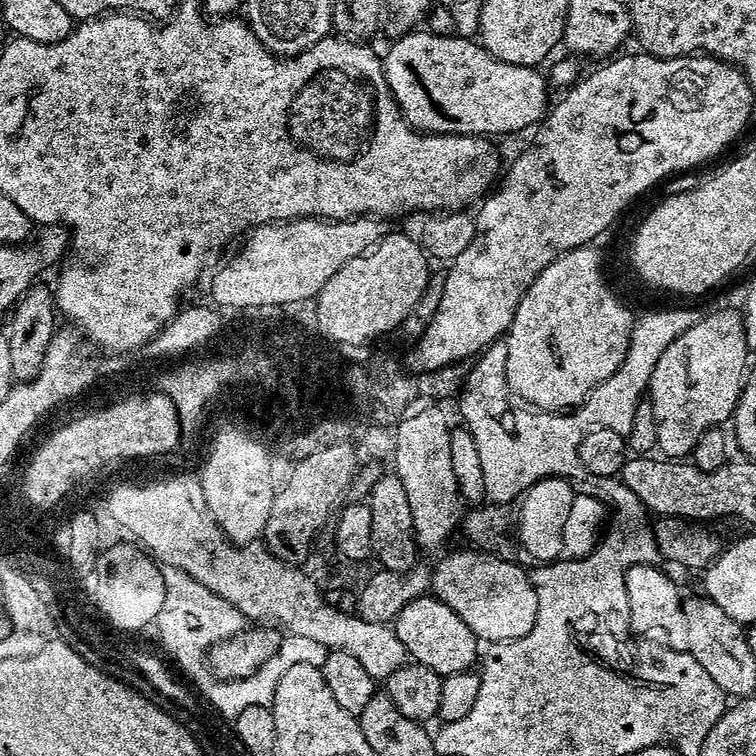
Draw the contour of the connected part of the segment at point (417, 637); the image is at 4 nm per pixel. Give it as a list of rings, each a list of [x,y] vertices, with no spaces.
[[[425,594],[414,598],[403,610],[396,615],[394,621],[396,637],[402,642],[405,653],[415,663],[426,666],[434,670],[440,677],[450,674],[467,672],[473,667],[472,664],[478,660],[478,641],[476,635],[446,606],[435,596]]]

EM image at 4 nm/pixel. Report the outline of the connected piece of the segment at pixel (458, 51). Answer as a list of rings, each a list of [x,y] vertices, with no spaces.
[[[427,30],[405,32],[393,42],[388,57],[385,55],[382,63],[392,96],[400,105],[405,119],[425,134],[453,132],[485,138],[504,136],[507,132],[520,132],[531,124],[539,125],[550,108],[550,84],[545,73],[543,76],[536,68],[502,62],[487,52],[483,44],[459,34],[439,36]]]

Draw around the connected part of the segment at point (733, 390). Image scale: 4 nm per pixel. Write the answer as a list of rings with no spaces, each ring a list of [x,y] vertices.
[[[720,308],[709,316],[701,315],[666,350],[654,366],[646,389],[657,427],[657,444],[665,457],[684,458],[691,453],[706,430],[727,425],[740,401],[750,349],[744,333],[744,318],[732,308]]]

